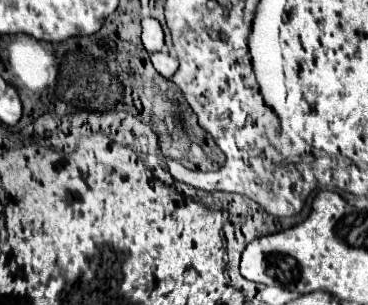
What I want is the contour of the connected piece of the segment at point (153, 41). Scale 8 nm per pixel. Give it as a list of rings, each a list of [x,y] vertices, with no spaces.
[[[143,17],[141,19],[141,27],[143,27],[143,35],[141,35],[141,41],[145,45],[145,49],[149,53],[155,53],[155,51],[161,51],[165,41],[163,41],[163,29],[159,25],[157,19],[153,17]]]

